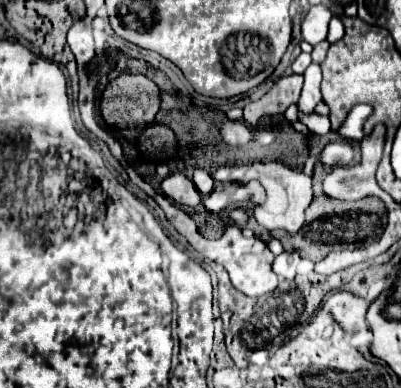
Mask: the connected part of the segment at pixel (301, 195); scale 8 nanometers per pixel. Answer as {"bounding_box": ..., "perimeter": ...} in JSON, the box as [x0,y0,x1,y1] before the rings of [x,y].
{"bounding_box":[248,161,312,233],"perimeter":[[[272,161],[272,163],[252,163],[248,173],[254,179],[260,181],[260,185],[266,189],[266,201],[258,207],[254,207],[254,219],[260,227],[274,231],[274,229],[286,229],[290,233],[296,233],[304,225],[306,207],[312,203],[312,183],[310,177],[290,169],[284,163]]]}

